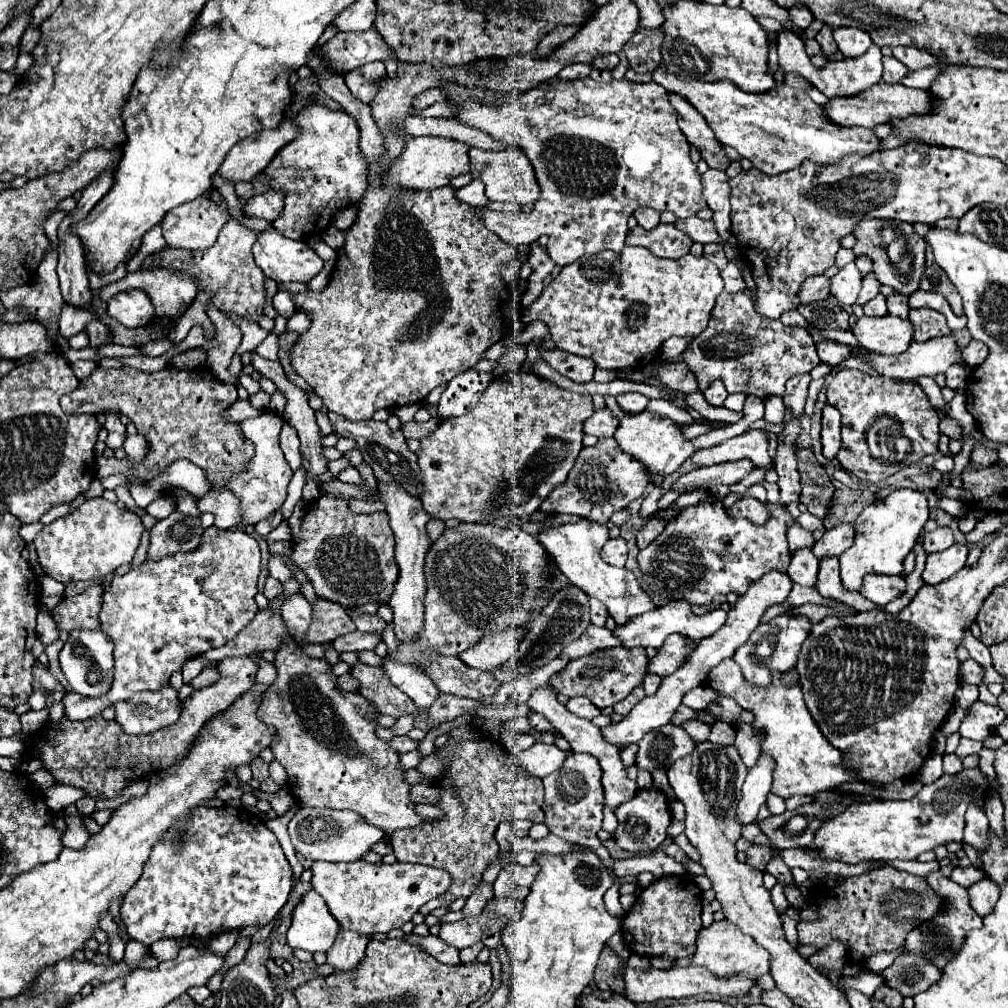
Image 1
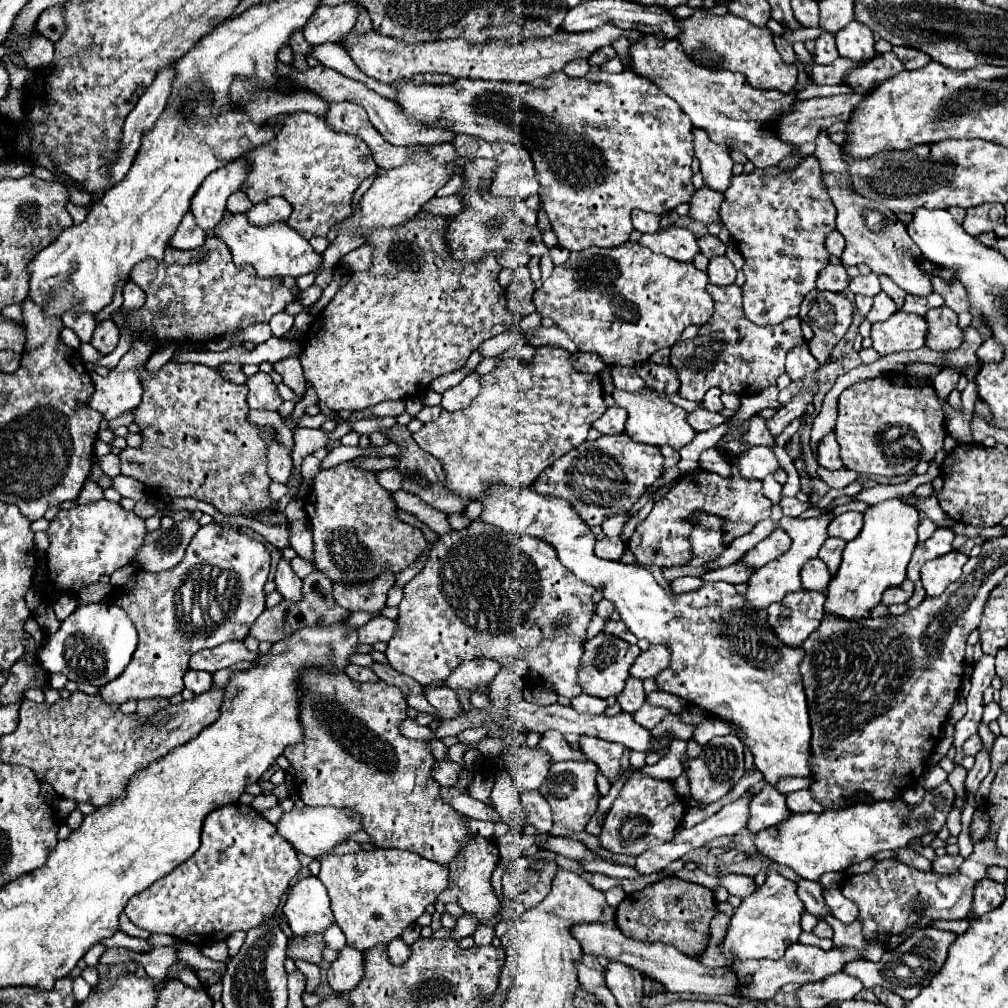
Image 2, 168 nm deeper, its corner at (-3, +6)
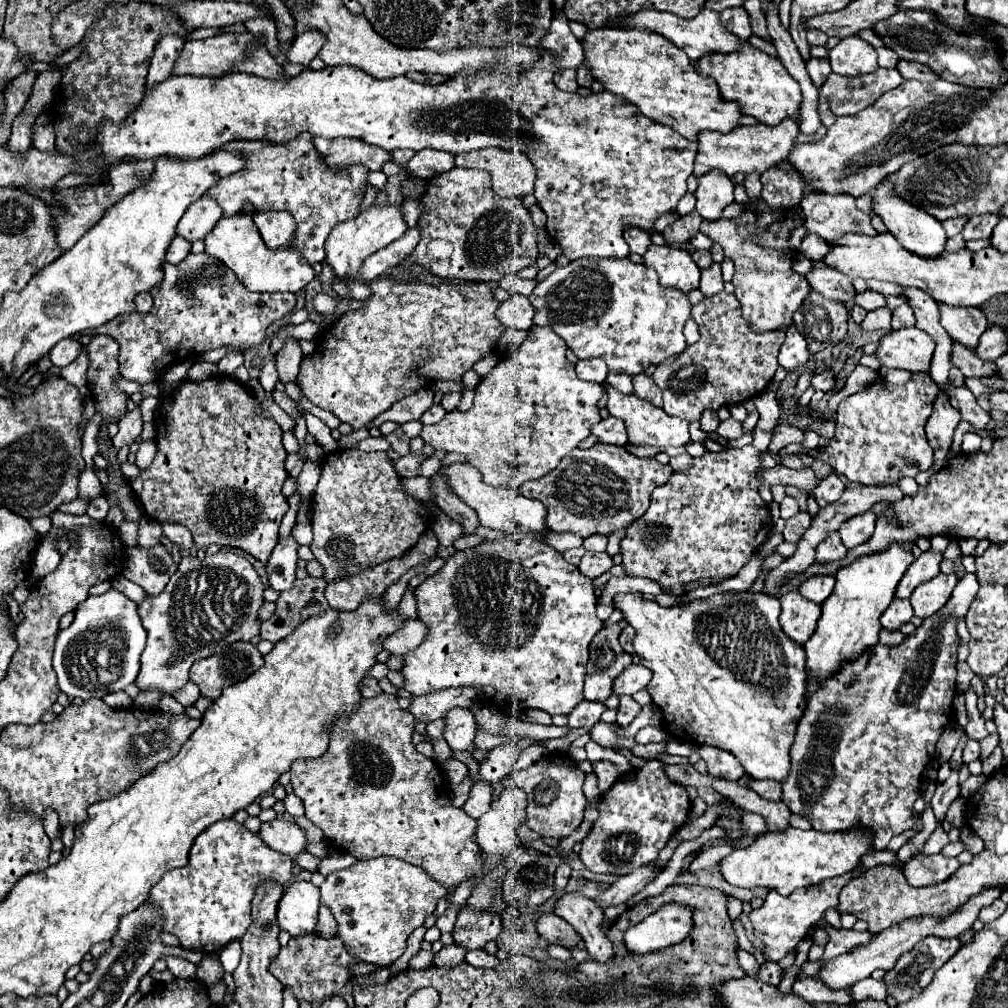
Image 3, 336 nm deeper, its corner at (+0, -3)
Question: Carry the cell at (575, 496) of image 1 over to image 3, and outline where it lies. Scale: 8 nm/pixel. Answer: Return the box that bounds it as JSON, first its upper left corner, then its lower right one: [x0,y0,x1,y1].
[517,444,673,538]

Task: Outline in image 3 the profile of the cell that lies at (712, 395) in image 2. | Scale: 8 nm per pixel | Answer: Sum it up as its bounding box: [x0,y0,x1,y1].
[699,408,721,434]

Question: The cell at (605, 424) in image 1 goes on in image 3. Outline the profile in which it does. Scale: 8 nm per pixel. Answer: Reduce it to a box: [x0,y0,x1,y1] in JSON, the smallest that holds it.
[591,416,627,446]

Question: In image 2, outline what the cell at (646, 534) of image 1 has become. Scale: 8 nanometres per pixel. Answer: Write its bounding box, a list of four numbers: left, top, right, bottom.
[628,455,772,567]

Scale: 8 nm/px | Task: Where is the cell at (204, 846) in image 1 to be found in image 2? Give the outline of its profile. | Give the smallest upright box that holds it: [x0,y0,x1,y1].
[124,805,300,947]

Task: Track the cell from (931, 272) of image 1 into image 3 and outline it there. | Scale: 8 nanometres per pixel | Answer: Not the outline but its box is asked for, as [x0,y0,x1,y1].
[939,304,987,348]

